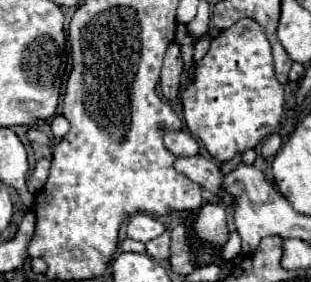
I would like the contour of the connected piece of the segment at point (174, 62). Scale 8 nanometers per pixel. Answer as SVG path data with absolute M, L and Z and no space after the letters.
M170 43L166 57L164 57L162 79L160 79L160 87L162 87L162 93L166 99L170 99L170 101L178 99L178 91L182 85L182 73L184 73L184 61L182 61L182 53L180 53L180 45Z

